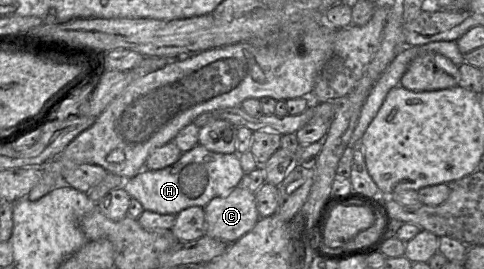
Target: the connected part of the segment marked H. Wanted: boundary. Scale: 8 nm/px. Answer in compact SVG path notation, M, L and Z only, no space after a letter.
M197 144L182 153L173 165L160 170L144 168L136 176L125 179L122 187L142 204L144 210L177 215L188 207L204 207L211 199L228 195L239 185L244 174L238 153L215 153Z

